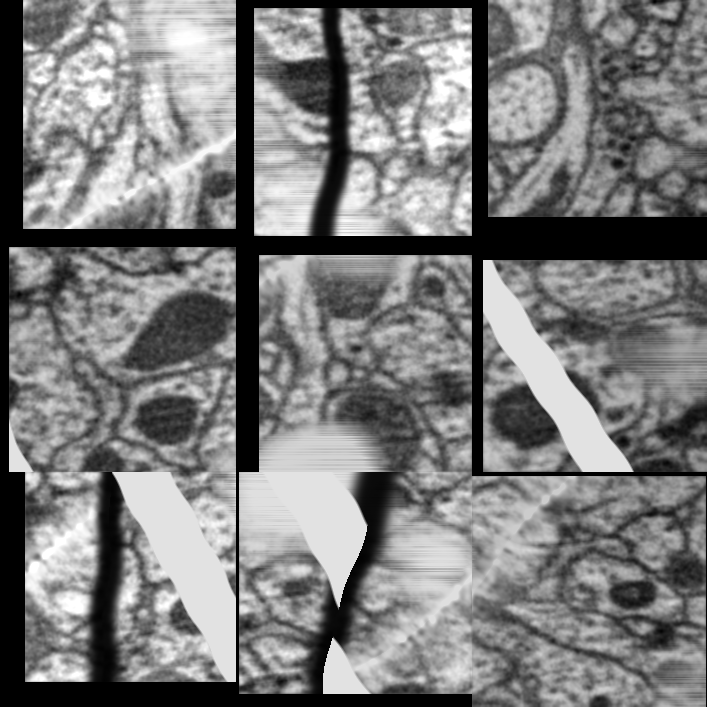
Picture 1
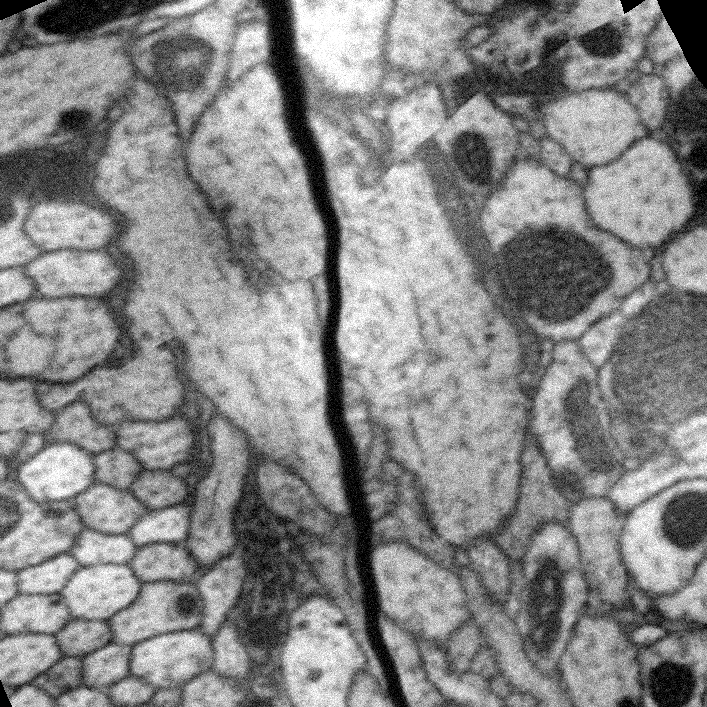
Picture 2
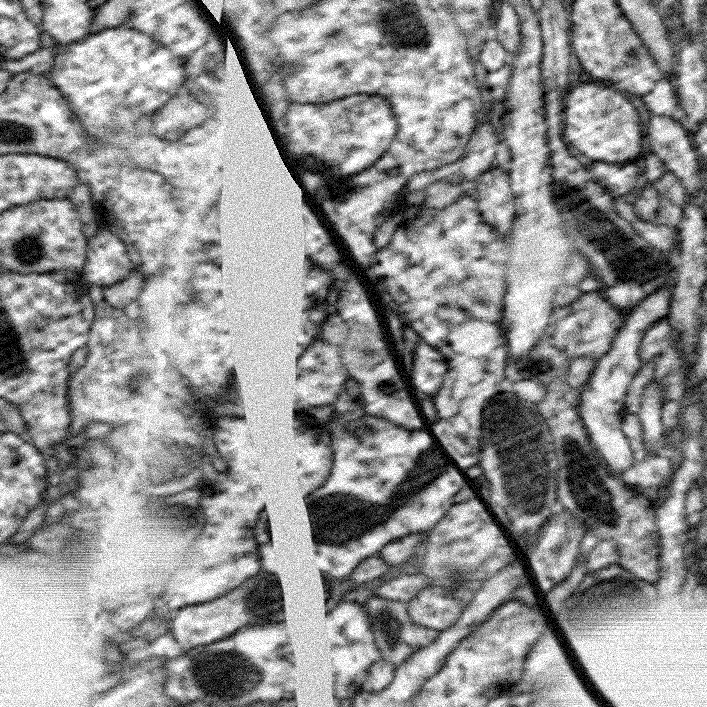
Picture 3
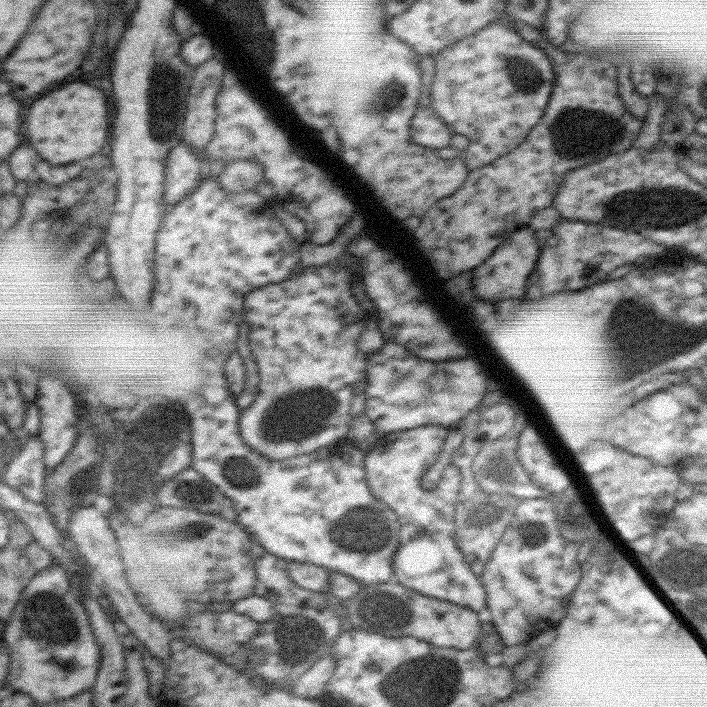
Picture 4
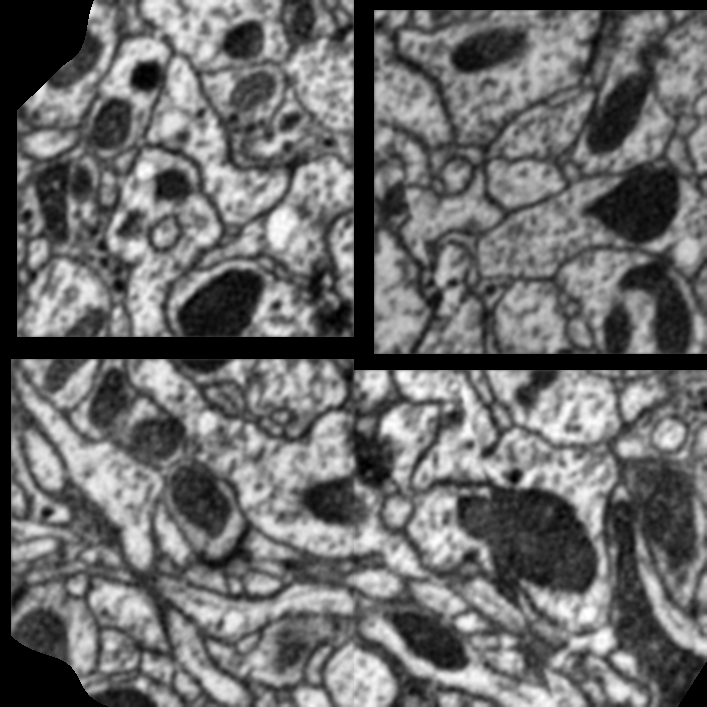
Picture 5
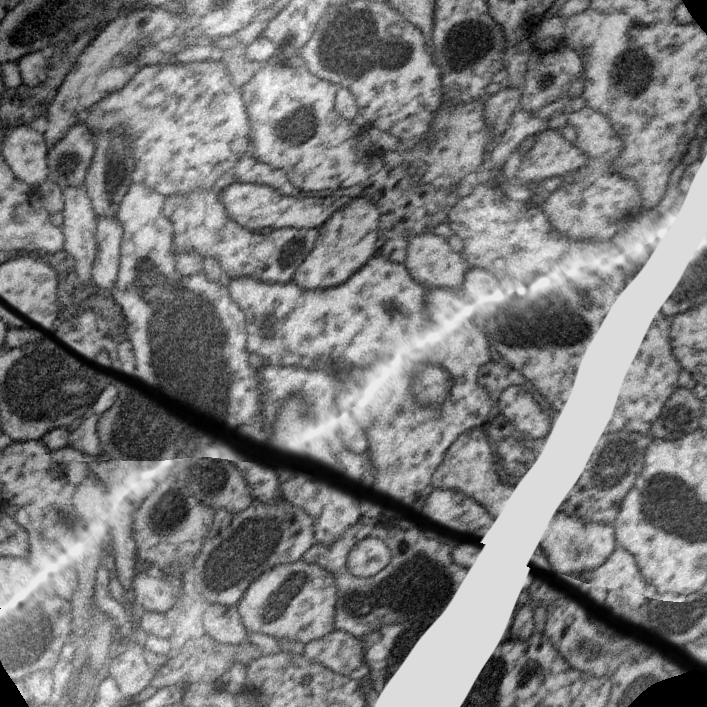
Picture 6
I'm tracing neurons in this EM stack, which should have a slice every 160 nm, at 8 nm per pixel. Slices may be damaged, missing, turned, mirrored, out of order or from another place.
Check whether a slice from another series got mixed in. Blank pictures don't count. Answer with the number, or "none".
2

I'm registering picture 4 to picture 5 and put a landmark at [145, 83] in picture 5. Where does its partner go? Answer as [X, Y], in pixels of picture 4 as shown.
[437, 607]

